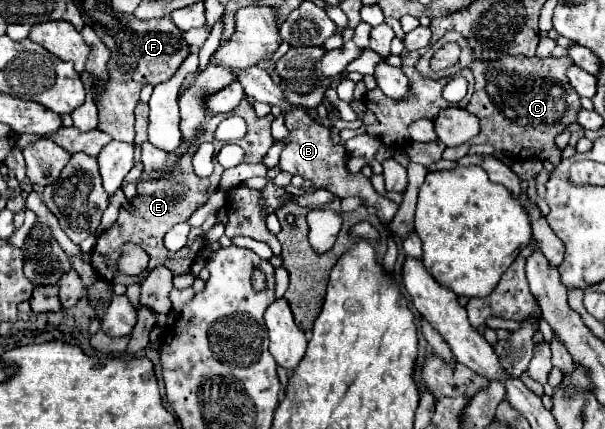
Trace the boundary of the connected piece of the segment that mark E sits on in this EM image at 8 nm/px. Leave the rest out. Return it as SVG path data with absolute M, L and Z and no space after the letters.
M208 118L208 120L204 122L204 130L206 130L206 132L202 132L202 134L190 144L186 156L180 158L180 162L170 170L172 176L164 176L164 178L158 178L158 180L148 180L148 182L140 182L140 184L138 184L138 196L132 200L136 212L130 214L130 212L126 212L124 208L120 208L118 220L114 222L114 226L112 226L110 230L106 230L106 232L100 234L96 246L94 246L94 250L92 250L92 264L94 264L94 268L100 268L100 270L96 270L96 274L98 274L100 278L104 278L104 280L108 280L108 282L120 282L120 284L140 284L142 276L124 276L122 272L116 272L116 262L118 262L118 258L120 258L120 248L122 248L124 244L128 244L128 242L132 242L132 244L144 248L144 252L148 252L150 264L148 264L146 272L150 272L150 270L156 268L156 266L166 266L168 270L172 270L174 276L186 274L186 272L190 270L190 264L196 260L198 250L206 246L206 244L204 244L204 232L192 228L190 234L188 234L188 244L186 244L186 248L182 248L180 252L170 252L168 248L164 248L164 236L166 236L166 232L168 232L172 226L176 226L176 224L180 224L180 222L188 222L190 216L196 212L196 206L206 204L206 200L208 200L208 196L210 196L206 190L216 190L216 188L218 188L218 176L220 176L220 172L222 172L220 166L216 164L214 174L212 174L210 178L200 178L200 176L194 174L192 156L194 156L196 148L198 148L202 142L212 142L214 148L216 148L216 152L224 146L224 142L218 142L218 140L214 138L214 132L216 132L216 128L218 128L218 124L220 124L222 120L226 120L226 118Z

